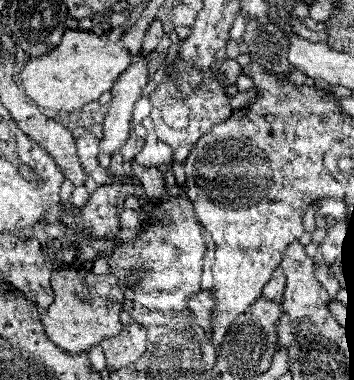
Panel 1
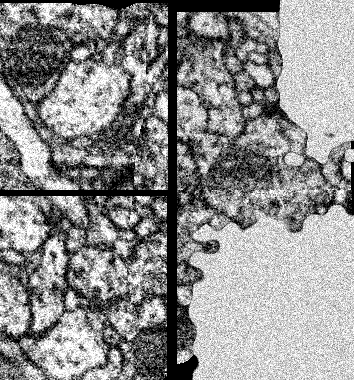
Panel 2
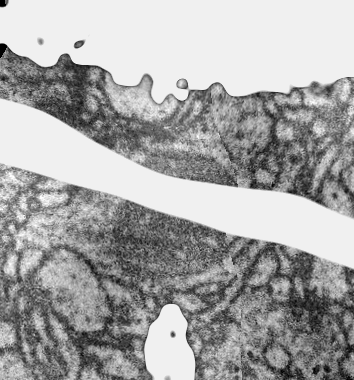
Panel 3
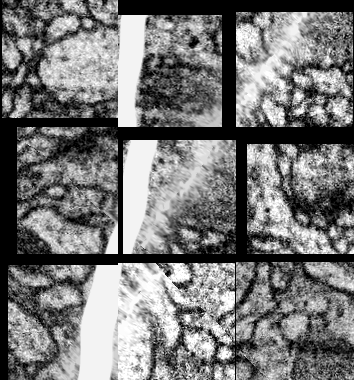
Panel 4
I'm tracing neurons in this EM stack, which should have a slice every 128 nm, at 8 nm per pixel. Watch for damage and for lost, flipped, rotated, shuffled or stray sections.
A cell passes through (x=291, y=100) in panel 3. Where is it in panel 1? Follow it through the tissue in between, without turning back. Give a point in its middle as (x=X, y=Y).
(x=231, y=68)

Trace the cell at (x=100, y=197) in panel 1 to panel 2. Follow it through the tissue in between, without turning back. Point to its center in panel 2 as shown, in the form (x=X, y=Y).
(x=99, y=274)

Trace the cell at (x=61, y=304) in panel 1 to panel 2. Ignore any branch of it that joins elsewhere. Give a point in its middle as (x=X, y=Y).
(x=76, y=344)

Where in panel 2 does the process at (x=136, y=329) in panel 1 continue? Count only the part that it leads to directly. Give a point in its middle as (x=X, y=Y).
(x=112, y=369)

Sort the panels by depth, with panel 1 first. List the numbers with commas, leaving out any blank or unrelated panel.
1, 2, 4, 3

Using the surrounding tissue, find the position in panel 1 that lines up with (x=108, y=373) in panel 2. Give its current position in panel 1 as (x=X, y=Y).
(x=130, y=358)

